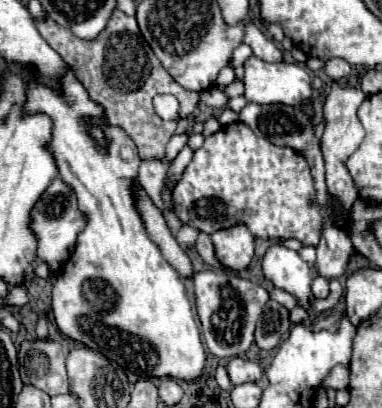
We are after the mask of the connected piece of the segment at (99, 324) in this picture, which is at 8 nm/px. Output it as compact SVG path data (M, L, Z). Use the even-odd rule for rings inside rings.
M67 68L61 78L61 90L39 84L33 72L23 72L23 76L29 80L27 112L47 112L47 116L53 118L55 136L51 140L51 152L59 164L59 176L63 176L63 180L75 188L75 194L79 196L79 208L83 208L83 214L87 216L87 228L79 234L69 262L57 272L53 284L53 312L59 330L65 336L85 344L87 348L103 352L121 368L131 370L133 374L147 380L159 376L171 376L185 382L197 380L205 368L205 350L201 344L199 326L195 322L191 302L185 294L183 280L167 264L157 244L149 240L135 208L131 186L137 182L137 168L141 158L137 156L133 140L121 128L109 126L107 120L103 120L103 108L99 108L99 104L87 96L87 90L83 84L79 84L71 68ZM85 118L105 126L107 138L111 142L107 152L101 152L99 144L91 140Z

